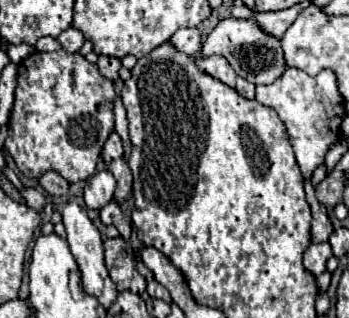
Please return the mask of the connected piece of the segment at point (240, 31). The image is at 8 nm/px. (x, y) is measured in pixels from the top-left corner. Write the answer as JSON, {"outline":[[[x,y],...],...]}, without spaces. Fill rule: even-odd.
{"outline":[[[236,18],[220,20],[220,24],[210,32],[206,42],[202,44],[200,54],[202,56],[212,56],[212,54],[224,56],[232,64],[236,74],[243,78],[245,70],[242,66],[250,66],[246,73],[246,79],[248,78],[254,84],[272,84],[286,68],[284,56],[280,50],[280,40],[264,34],[252,18],[250,20],[236,20]],[[244,54],[250,54],[250,56],[244,56]],[[246,58],[250,58],[250,60],[246,60]]]}

